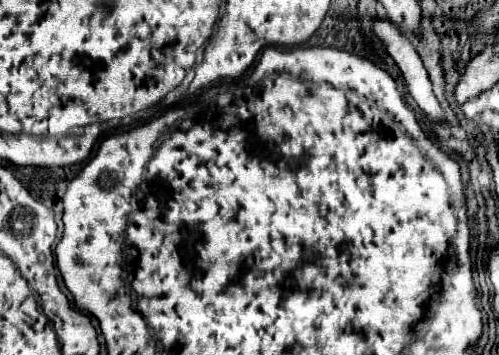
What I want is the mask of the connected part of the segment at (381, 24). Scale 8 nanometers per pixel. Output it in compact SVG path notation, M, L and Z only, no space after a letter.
M376 19L374 21L374 33L386 43L386 49L390 57L396 61L400 71L404 73L406 85L410 95L416 99L420 109L432 119L432 121L442 121L442 107L432 93L432 83L428 79L428 73L422 65L420 55L416 53L414 45L410 39L404 37L398 29L394 29L394 23Z

